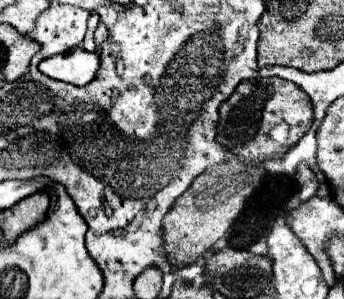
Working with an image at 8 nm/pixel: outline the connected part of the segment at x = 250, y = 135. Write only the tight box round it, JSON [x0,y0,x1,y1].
[216,78,314,162]

